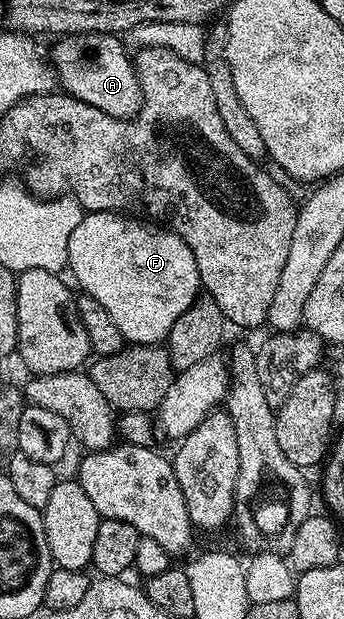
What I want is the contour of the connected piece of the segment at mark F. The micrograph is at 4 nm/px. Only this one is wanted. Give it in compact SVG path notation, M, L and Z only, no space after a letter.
M87 212L83 215L80 223L76 223L76 231L72 231L72 239L68 239L68 273L74 276L73 284L78 284L85 296L100 303L100 307L112 315L112 323L120 327L120 335L132 345L165 342L172 323L192 307L202 289L196 259L180 235L154 223L143 223L137 216L121 213Z

